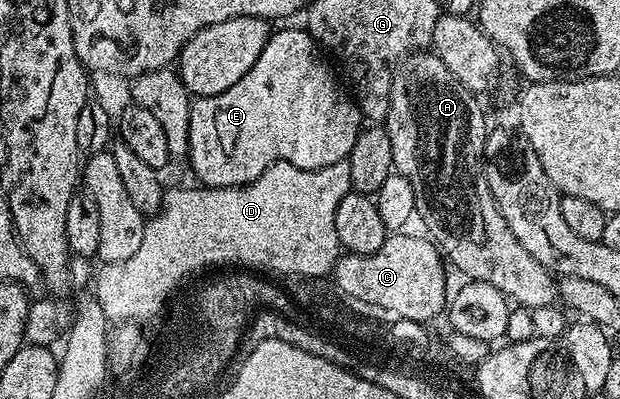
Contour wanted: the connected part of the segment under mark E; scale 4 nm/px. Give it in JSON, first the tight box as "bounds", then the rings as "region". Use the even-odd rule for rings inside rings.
{"bounds":[187,28,362,189],"region":[[[303,28],[280,29],[277,33],[275,30],[266,47],[262,47],[262,55],[258,55],[254,67],[250,67],[234,87],[218,95],[193,100],[187,160],[192,161],[192,169],[201,186],[229,189],[248,185],[276,161],[289,161],[299,169],[321,169],[330,167],[330,163],[347,161],[354,139],[358,139],[362,128],[360,110],[356,108],[355,100],[340,90],[335,75],[320,56],[320,46]]]}

